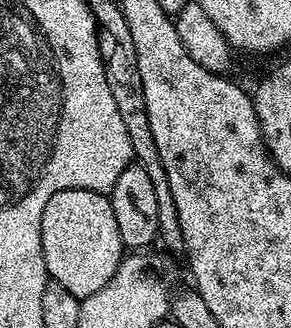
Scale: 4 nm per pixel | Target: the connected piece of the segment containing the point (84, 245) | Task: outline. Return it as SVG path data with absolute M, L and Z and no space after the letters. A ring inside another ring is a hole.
M85 189L50 195L46 211L42 211L42 251L49 278L62 283L70 295L83 299L102 291L126 253L111 200L105 194Z

